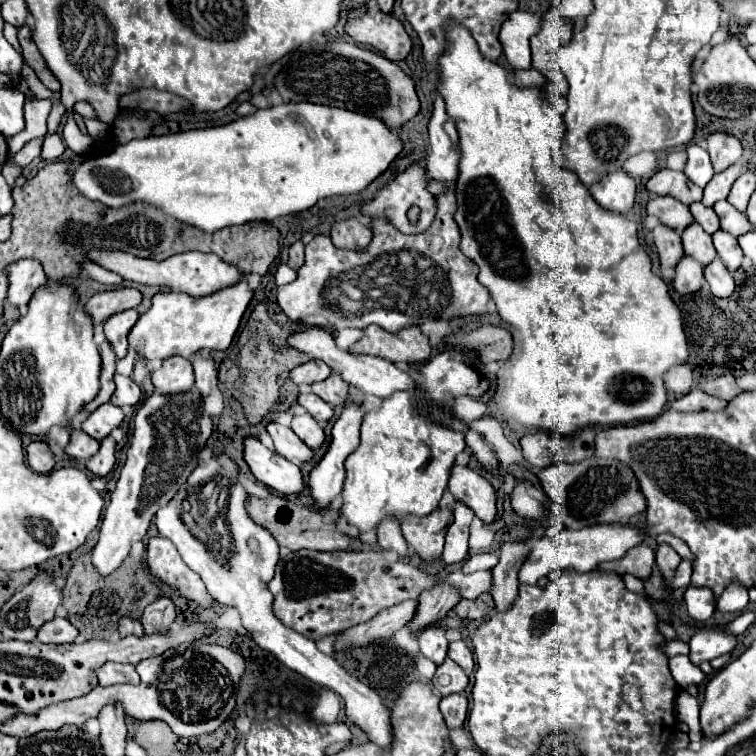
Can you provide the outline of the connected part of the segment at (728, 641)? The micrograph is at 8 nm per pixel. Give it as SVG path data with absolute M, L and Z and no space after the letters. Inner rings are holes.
M702 629L698 631L690 641L690 661L699 666L704 661L712 661L728 651L734 649L736 637L730 633L724 633L722 629Z

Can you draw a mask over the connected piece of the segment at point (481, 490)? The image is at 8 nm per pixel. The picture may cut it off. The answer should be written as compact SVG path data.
M456 463L450 469L448 491L454 495L454 499L460 499L464 505L468 505L484 523L494 521L496 493L492 485L482 475L474 473L470 467Z

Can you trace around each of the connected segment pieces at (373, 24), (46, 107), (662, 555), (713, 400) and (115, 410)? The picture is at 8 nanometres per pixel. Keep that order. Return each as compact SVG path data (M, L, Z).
M370 9L354 23L346 23L346 31L354 41L374 47L392 61L402 61L412 49L404 25L380 9Z
M44 99L44 101L26 101L24 103L26 127L14 137L14 151L20 151L20 147L24 147L24 143L46 135L46 117L50 115L52 105L54 103L50 99Z
M658 545L658 549L656 549L656 565L658 565L658 569L660 569L660 573L662 573L662 577L666 581L674 579L674 573L676 573L680 561L682 561L680 555L670 545Z
M696 387L688 395L680 397L678 401L674 401L670 407L676 409L676 411L702 411L702 409L706 409L706 411L720 411L726 405L728 405L728 401L718 399L714 395L708 395L708 393L704 393L702 389Z
M104 403L94 413L88 415L88 419L82 423L82 431L86 431L96 441L102 441L104 437L108 437L112 429L116 429L122 423L122 419L124 419L124 413L118 405Z

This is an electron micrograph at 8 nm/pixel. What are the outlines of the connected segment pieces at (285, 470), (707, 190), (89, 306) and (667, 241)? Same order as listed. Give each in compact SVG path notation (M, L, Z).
M248 435L244 439L244 461L248 463L254 477L278 491L280 495L296 495L304 489L302 473L298 465L290 463L278 453L272 453L268 447L260 443L260 439Z
M734 163L734 165L730 165L728 169L716 173L716 175L710 179L710 183L704 187L704 199L702 199L702 203L704 203L706 207L712 207L716 201L726 199L728 193L730 193L732 183L736 181L736 177L738 177L740 173L742 173L742 165L740 165L740 163Z
M114 289L114 291L104 291L104 293L96 293L94 297L88 299L88 303L84 305L84 311L90 315L92 323L106 323L106 319L110 319L112 315L138 307L142 301L140 291L136 289Z
M658 223L654 227L654 243L660 255L660 265L662 267L676 267L678 259L682 259L684 251L682 251L682 239L678 235L678 231L668 229L666 225Z

